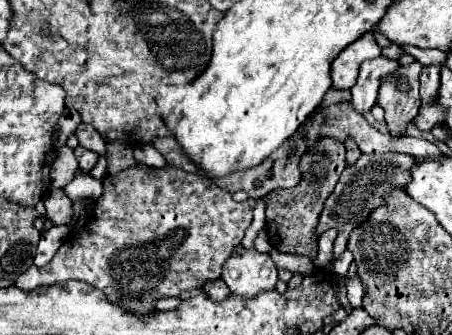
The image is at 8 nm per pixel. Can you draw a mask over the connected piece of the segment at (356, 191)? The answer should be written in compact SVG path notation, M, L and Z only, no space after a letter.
M373 153L373 155L361 155L355 165L345 167L341 173L333 193L325 201L325 209L319 217L317 225L317 235L323 231L335 227L337 229L337 239L335 239L335 249L333 249L333 261L341 257L341 253L347 249L347 239L349 233L359 227L359 223L367 221L367 215L379 207L379 201L383 201L383 195L391 191L391 187L407 187L411 183L411 167L415 167L415 157L405 155L405 153Z

